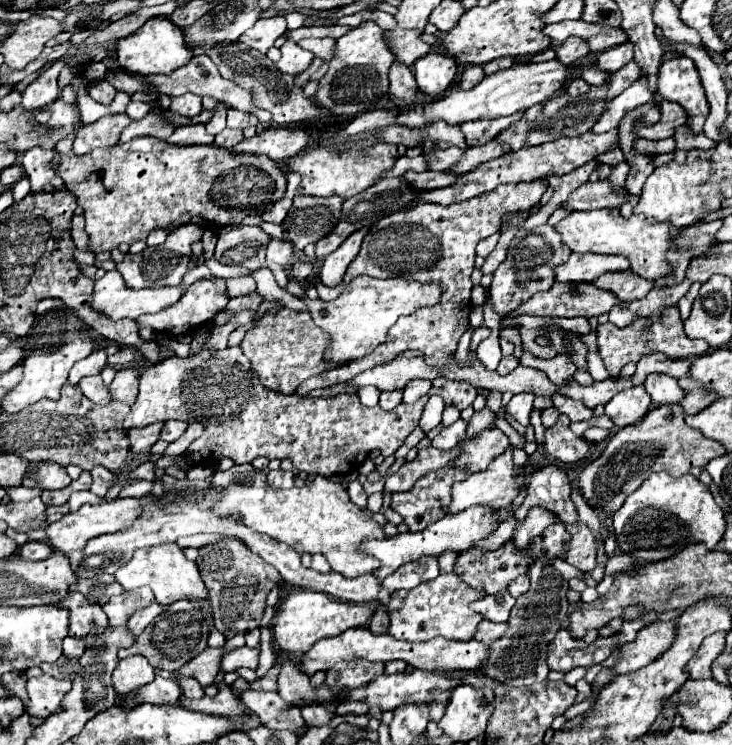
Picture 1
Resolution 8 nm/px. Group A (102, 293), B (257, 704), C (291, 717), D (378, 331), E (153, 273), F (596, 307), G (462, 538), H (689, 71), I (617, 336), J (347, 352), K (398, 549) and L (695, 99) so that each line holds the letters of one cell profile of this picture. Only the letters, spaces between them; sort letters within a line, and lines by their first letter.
A
B C
D J
E
F
G K
H L
I

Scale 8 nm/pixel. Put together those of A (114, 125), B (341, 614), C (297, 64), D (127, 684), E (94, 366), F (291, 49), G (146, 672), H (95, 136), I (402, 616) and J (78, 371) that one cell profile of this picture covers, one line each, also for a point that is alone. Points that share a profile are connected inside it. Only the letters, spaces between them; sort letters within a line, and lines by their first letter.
A H
B
C F
D G
E J
I

